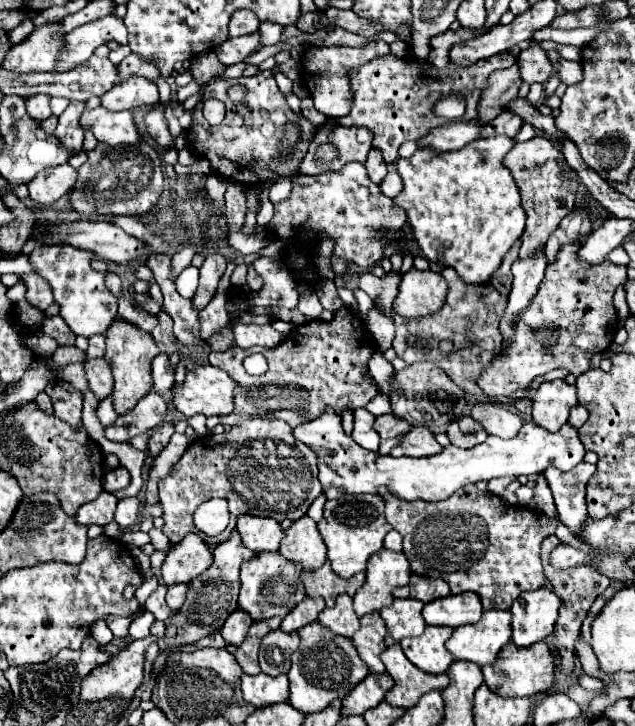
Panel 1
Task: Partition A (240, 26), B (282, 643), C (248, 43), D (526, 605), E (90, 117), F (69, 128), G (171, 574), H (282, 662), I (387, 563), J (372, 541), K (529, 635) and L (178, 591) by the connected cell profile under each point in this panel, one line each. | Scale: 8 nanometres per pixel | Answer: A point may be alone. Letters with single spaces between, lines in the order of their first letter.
A
B H
C
D K
E
F
G
I
J
L

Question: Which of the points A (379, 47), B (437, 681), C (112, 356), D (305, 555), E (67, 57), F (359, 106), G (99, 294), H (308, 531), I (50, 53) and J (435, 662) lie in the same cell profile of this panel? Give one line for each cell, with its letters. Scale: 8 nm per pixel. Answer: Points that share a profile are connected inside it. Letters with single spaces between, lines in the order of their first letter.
A
B
C
D H
E
F
G
I
J

